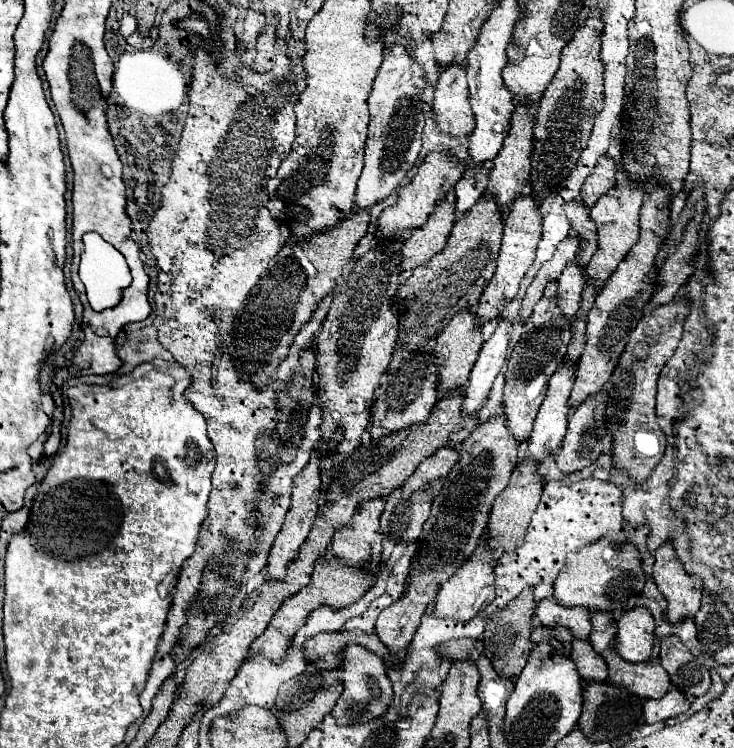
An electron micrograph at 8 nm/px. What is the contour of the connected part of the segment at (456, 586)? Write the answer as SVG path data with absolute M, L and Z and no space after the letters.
M482 536L480 546L476 552L466 560L466 564L454 574L448 582L442 584L440 594L436 596L436 604L432 608L432 614L436 618L452 618L460 622L472 620L484 606L488 606L494 598L494 572L492 572L492 562L494 562L494 552L486 546L486 536Z

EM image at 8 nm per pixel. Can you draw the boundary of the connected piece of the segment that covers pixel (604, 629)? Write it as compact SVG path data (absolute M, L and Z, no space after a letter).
M594 612L590 620L592 620L590 644L598 654L602 654L616 636L616 620L610 612Z

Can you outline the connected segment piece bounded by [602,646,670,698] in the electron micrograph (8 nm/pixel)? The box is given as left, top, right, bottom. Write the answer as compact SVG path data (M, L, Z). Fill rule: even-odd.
M612 646L602 654L602 658L608 664L608 680L628 688L634 696L660 698L670 690L670 678L660 662L630 664L622 660Z

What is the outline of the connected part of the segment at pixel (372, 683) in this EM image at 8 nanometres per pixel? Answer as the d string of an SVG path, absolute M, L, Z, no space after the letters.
M352 644L344 648L344 664L340 668L344 670L344 676L342 676L344 692L332 710L332 716L336 718L336 722L340 726L354 726L354 724L366 724L370 720L382 718L394 700L392 680L386 674L384 660L372 654L370 650Z

